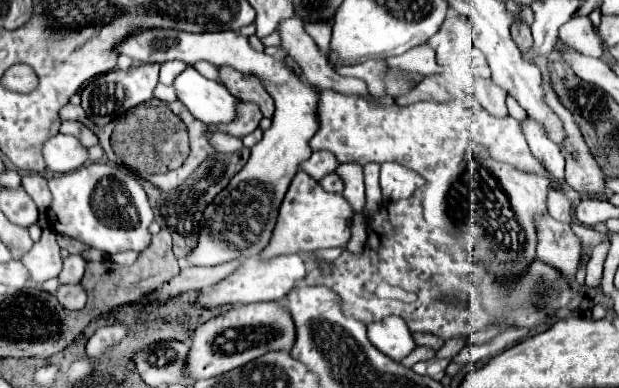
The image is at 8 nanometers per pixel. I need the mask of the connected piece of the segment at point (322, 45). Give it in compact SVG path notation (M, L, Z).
M319 22L315 24L305 24L307 34L315 40L315 44L319 46L319 50L325 54L325 58L331 62L329 58L329 44L331 44L331 26L319 26Z

